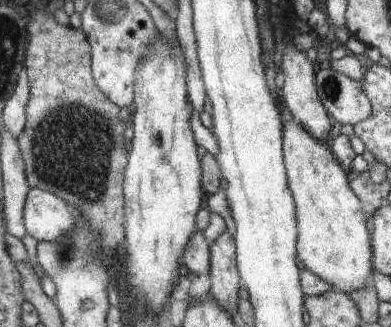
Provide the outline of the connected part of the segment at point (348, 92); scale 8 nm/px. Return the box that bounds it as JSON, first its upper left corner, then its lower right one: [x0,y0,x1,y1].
[315,68,371,127]

